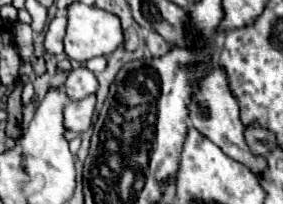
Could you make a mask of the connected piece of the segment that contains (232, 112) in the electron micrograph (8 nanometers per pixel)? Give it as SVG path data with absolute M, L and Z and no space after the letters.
M215 67L209 71L207 77L203 77L199 81L199 91L193 95L193 101L189 105L189 121L199 133L203 133L207 139L211 139L217 147L221 147L225 155L247 165L255 175L265 173L265 169L267 169L265 157L253 155L249 145L245 143L245 131L243 131L245 127L239 121L239 105L227 87L227 77L225 77L223 69Z

